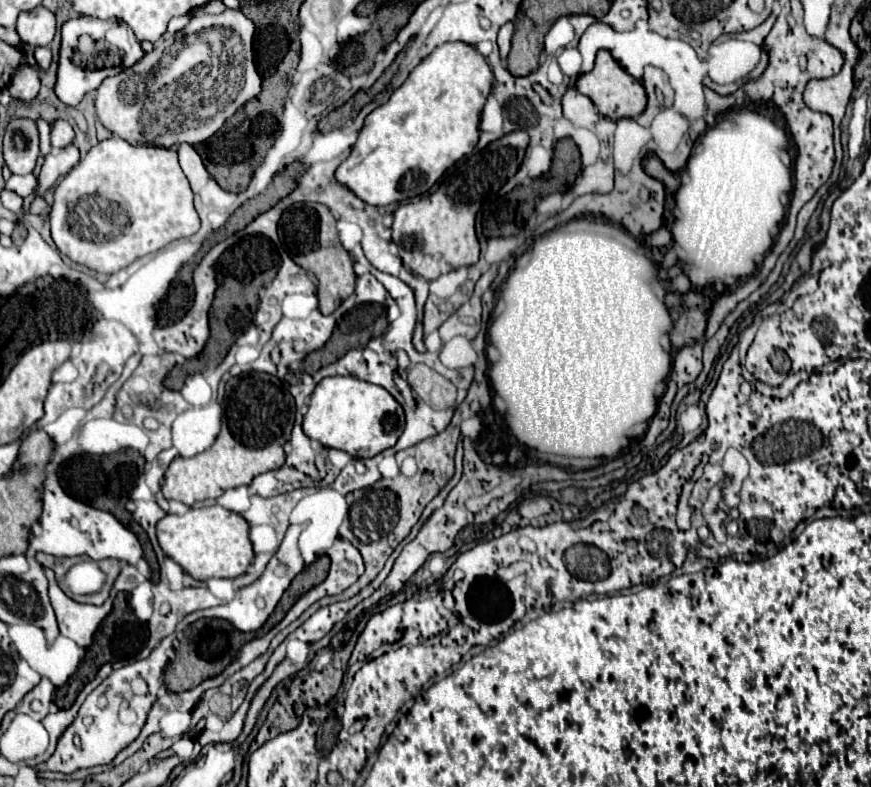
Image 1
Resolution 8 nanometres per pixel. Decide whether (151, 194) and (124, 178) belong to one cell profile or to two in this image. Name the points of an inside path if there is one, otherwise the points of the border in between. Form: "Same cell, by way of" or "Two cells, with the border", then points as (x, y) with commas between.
Same cell, by way of (137, 186)

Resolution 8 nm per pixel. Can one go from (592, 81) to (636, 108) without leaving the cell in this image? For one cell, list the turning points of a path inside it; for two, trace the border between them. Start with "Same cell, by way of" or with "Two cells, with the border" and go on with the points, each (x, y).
Same cell, by way of (617, 89)

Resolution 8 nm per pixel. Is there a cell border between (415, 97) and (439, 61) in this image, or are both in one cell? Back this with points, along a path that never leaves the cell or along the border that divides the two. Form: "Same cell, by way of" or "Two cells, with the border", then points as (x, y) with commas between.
Same cell, by way of (414, 96)

